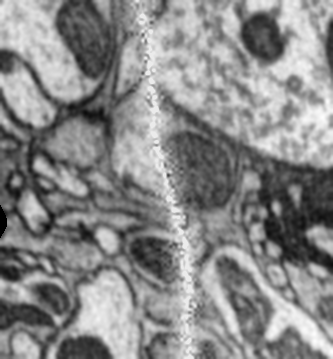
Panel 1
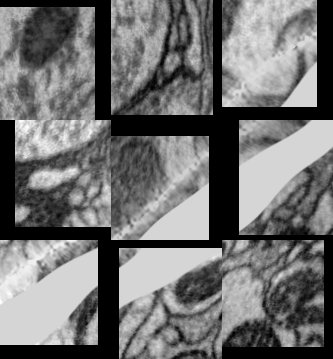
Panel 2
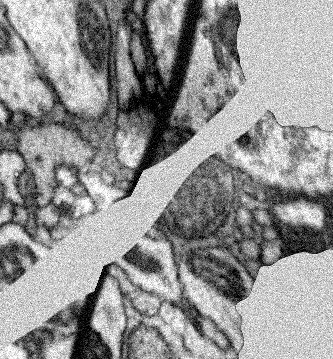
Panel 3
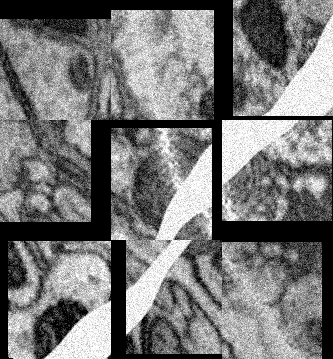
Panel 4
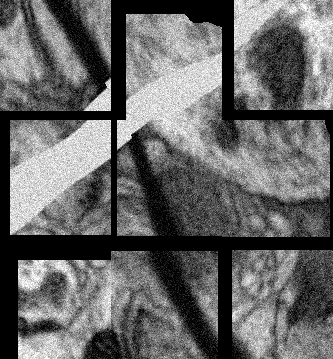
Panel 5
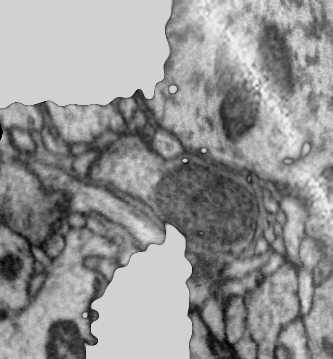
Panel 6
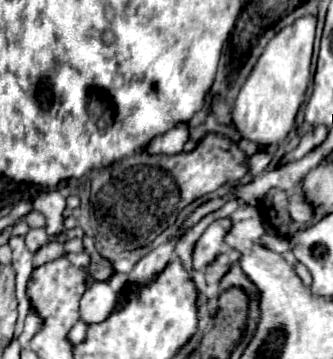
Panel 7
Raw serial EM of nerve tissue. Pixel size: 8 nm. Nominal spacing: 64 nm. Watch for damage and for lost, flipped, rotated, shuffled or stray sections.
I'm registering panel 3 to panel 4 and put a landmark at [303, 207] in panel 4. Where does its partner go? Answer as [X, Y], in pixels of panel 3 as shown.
[303, 241]

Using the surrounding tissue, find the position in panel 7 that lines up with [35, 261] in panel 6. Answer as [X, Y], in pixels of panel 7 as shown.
[293, 249]

